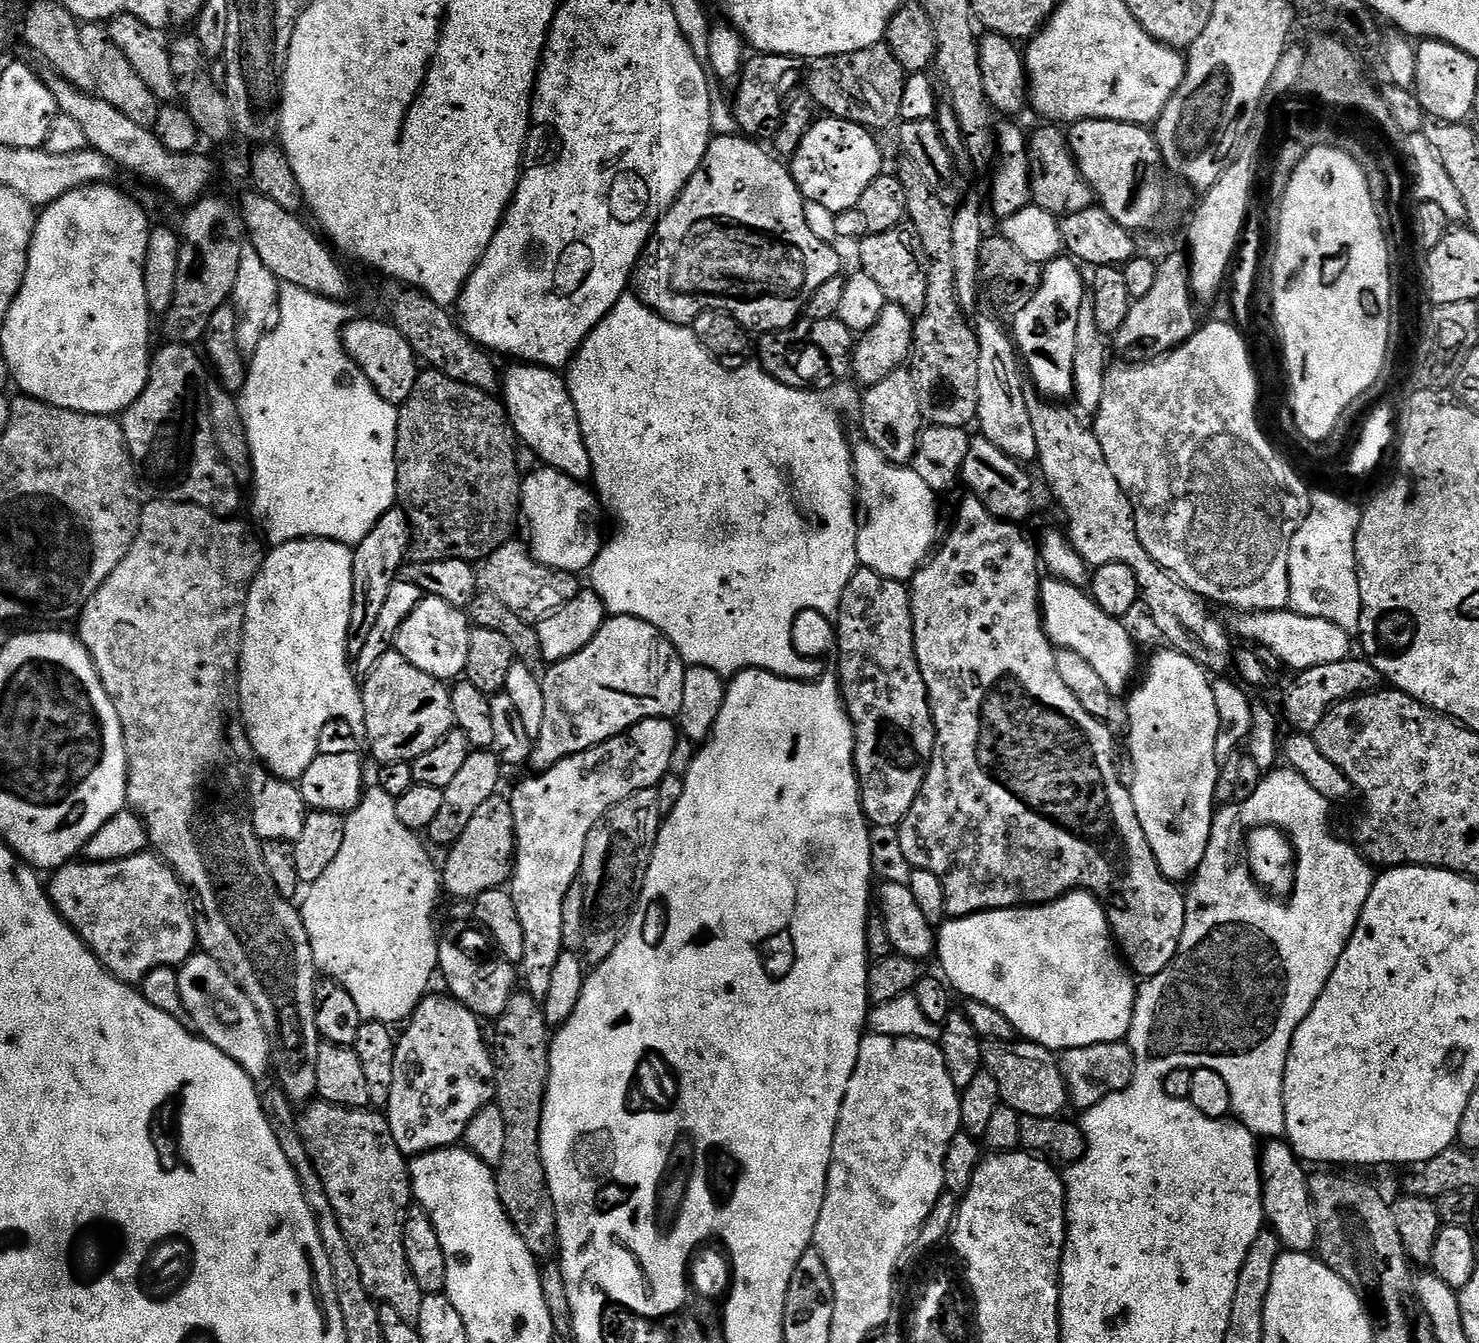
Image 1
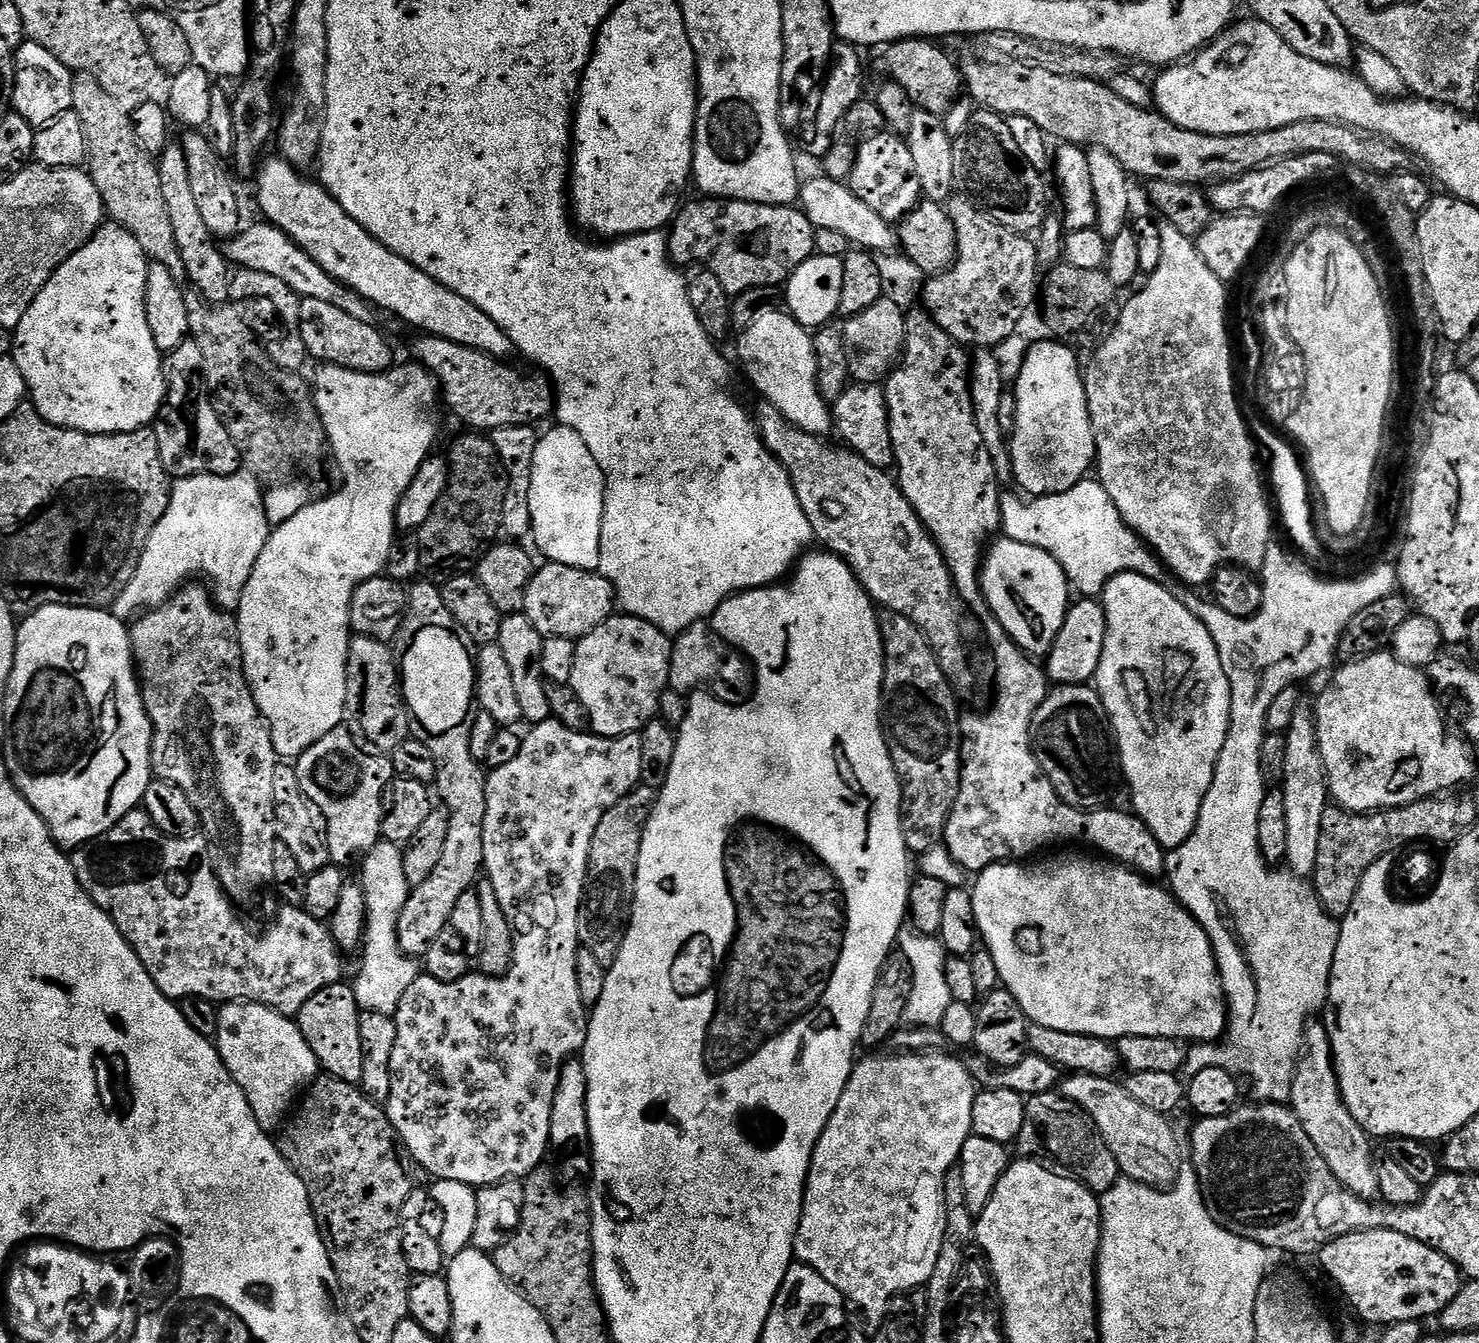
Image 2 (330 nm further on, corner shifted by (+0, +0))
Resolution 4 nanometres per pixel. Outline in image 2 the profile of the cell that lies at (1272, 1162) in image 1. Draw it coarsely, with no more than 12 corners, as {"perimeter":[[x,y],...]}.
{"perimeter":[[1365,1228],[1320,1249],[1366,1323],[1439,1317],[1462,1273],[1406,1234]]}

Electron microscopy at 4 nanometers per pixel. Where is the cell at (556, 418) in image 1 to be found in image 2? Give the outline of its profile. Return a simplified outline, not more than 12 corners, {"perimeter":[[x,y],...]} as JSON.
{"perimeter":[[287,160],[263,219],[409,329],[504,358],[478,306],[382,246]]}

